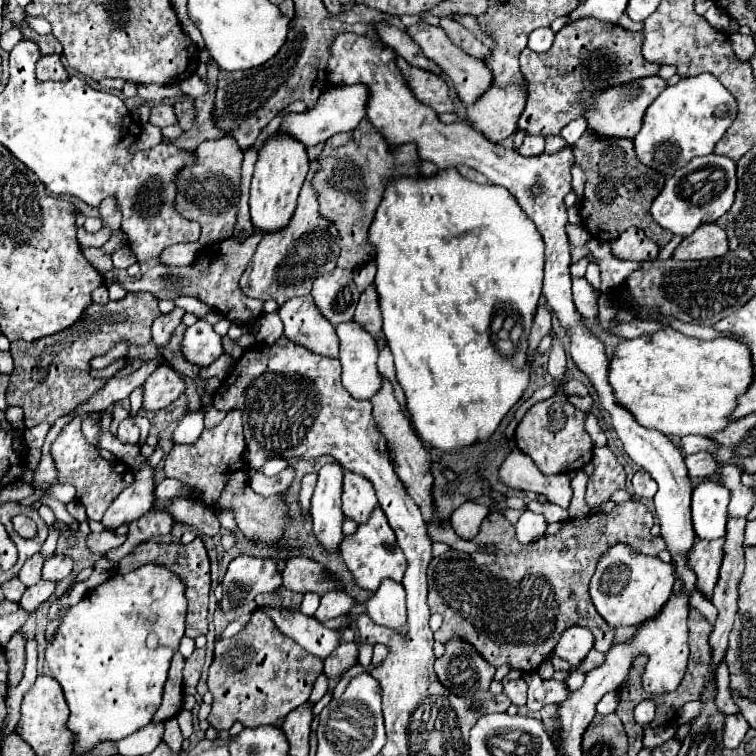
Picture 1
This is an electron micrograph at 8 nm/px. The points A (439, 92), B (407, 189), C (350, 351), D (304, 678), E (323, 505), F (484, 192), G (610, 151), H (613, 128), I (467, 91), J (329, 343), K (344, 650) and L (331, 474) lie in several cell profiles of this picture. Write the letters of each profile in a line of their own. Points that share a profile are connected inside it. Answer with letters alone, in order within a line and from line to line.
A
B F
C
D
E L
G
H
I
J
K

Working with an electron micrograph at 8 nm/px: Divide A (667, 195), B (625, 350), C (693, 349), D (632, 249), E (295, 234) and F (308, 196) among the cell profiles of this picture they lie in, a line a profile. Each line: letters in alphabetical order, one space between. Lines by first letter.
A
B C
D
E F

